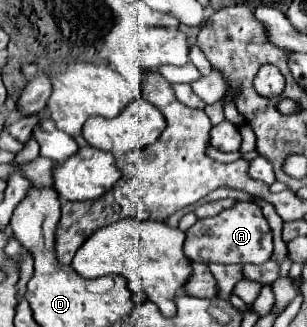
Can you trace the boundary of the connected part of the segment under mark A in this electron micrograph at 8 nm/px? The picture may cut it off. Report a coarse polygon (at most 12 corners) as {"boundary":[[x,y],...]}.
{"boundary":[[253,202],[197,220],[183,244],[203,264],[263,264],[273,232]]}

